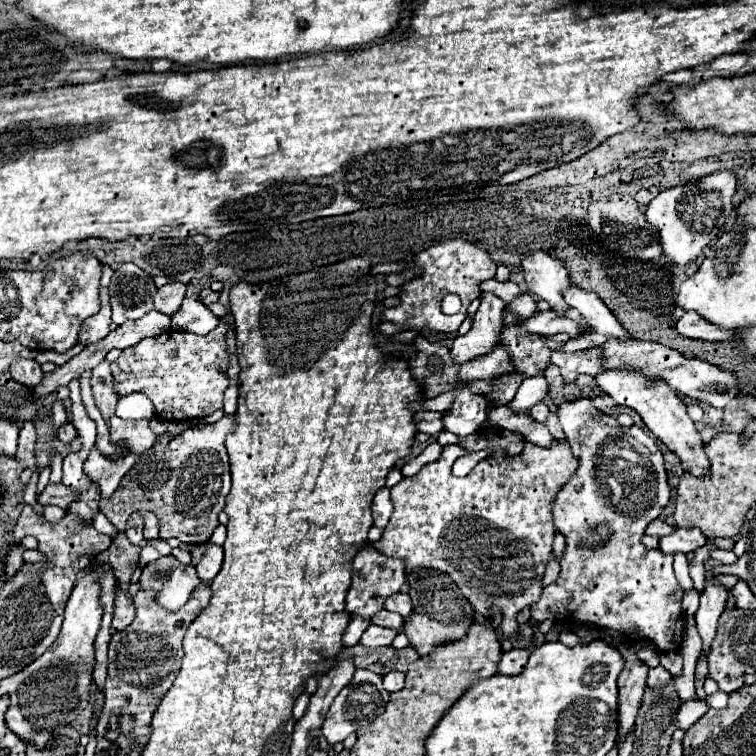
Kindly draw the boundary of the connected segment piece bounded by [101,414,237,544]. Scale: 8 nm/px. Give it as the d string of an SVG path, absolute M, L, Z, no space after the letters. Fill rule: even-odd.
M235 414L223 416L213 424L199 424L185 428L177 436L163 438L155 468L151 468L151 456L141 458L123 476L119 490L115 490L109 500L101 500L101 512L113 526L125 530L125 522L131 512L151 510L159 520L161 538L179 538L187 544L207 542L219 524L217 514L225 508L225 496L231 488L225 438L233 432L233 428L237 428Z

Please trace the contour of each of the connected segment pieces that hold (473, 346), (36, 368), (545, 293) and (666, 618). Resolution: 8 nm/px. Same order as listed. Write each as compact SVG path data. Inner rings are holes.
M481 294L481 306L473 318L471 330L463 336L455 336L453 340L451 358L457 364L467 364L475 356L485 356L501 344L503 310L505 302L499 296Z
M25 358L13 360L9 372L11 372L13 380L17 380L25 386L37 386L43 380L43 370L41 370L39 362L35 362L35 360L25 360Z
M537 250L523 256L521 268L525 272L525 282L529 290L537 298L549 302L549 306L563 316L569 310L563 290L571 288L571 278L565 264L559 258Z
M567 398L557 404L557 416L573 448L573 454L579 458L579 466L571 480L557 492L553 500L553 522L555 528L565 536L561 574L553 584L543 588L541 598L531 606L531 618L535 622L567 622L569 614L569 618L579 622L591 622L615 631L623 630L625 636L631 639L651 640L659 652L678 651L683 634L683 590L673 572L673 556L663 554L661 550L647 550L641 544L647 524L661 514L661 510L667 506L671 498L663 456L655 440L649 434L645 434L637 424L633 424L631 428L607 424L601 412L597 412L595 416L581 418L579 414L575 414L575 400ZM601 524L605 524L611 530L609 540L597 548L583 546L581 540L597 532L597 526Z

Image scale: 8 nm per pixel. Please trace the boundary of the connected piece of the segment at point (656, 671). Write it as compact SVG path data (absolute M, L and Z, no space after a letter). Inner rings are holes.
M657 666L653 670L649 670L649 678L647 678L647 686L649 688L657 688L657 686L665 686L671 682L671 674L663 668L663 666Z

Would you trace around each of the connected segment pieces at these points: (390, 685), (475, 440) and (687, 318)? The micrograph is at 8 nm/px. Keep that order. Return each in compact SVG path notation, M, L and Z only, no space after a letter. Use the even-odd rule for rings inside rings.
M391 670L389 674L383 676L383 686L387 692L397 692L403 688L403 678L405 674L403 672L397 672L397 670Z
M493 426L481 428L481 430L477 430L475 434L471 434L467 438L457 438L451 432L441 430L437 434L437 440L439 440L441 446L445 446L445 444L461 444L469 452L491 448L493 458L513 456L513 454L519 454L521 448L523 448L523 436L515 436L515 432L499 430L499 428L493 428Z
M685 312L679 322L677 322L677 332L685 338L693 338L693 340L731 340L733 332L721 330L713 324L709 324L707 320L703 320L697 312Z

